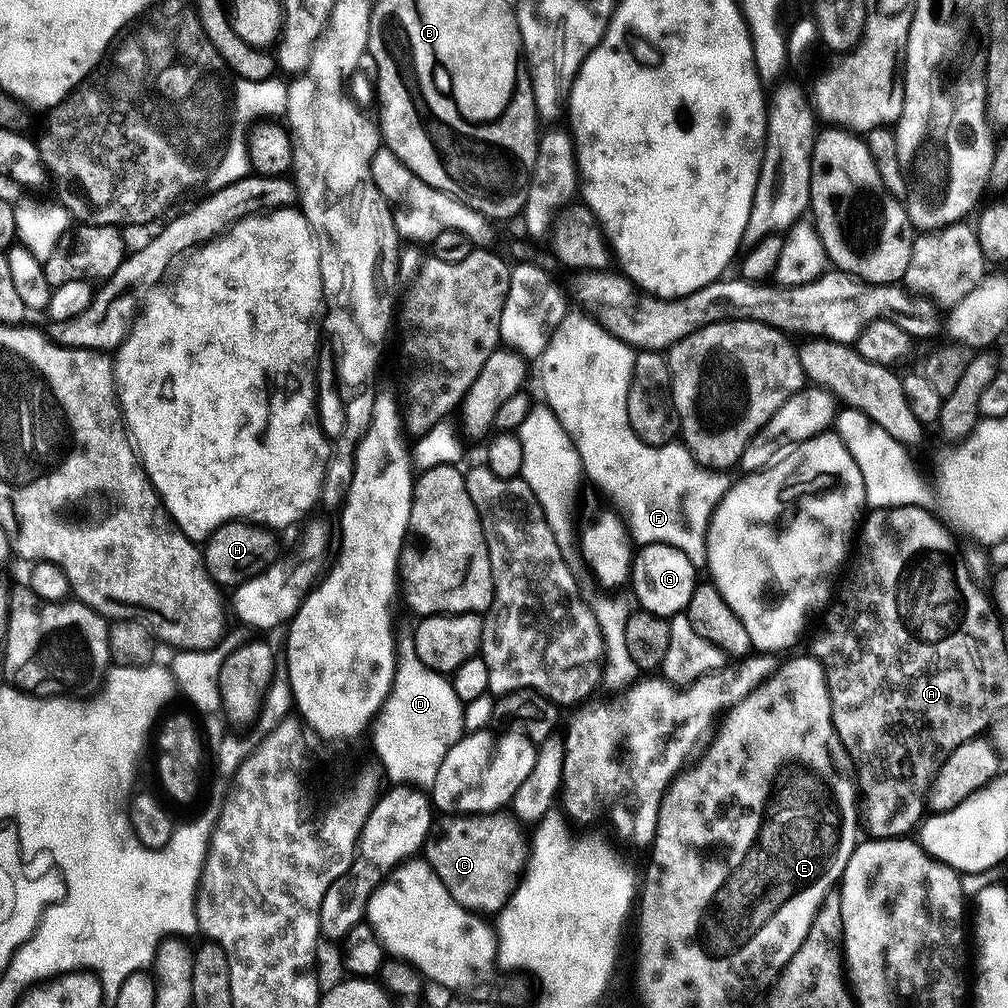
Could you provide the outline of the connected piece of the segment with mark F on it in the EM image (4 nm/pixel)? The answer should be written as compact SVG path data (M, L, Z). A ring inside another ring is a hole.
M568 310L557 324L545 350L538 359L540 365L540 388L544 391L543 403L562 422L562 430L570 434L578 450L578 458L584 467L585 477L593 480L608 495L613 509L624 521L628 535L637 545L665 544L674 546L690 558L698 570L708 562L704 543L708 537L708 523L721 498L730 487L729 473L699 464L683 443L647 444L638 438L634 426L630 426L630 414L626 410L626 398L632 385L632 371L636 352L626 342L614 338L593 320L587 312Z

